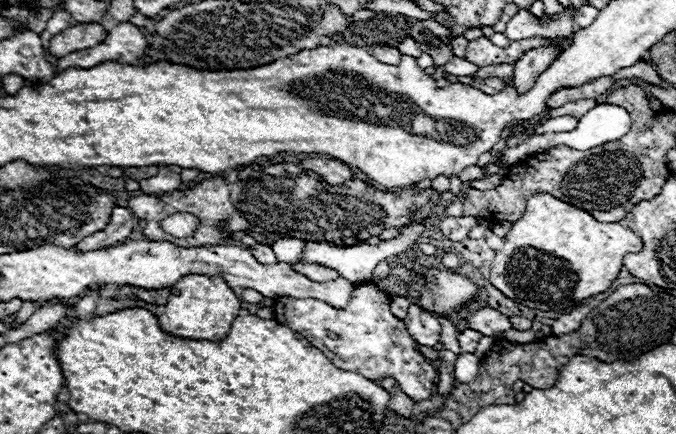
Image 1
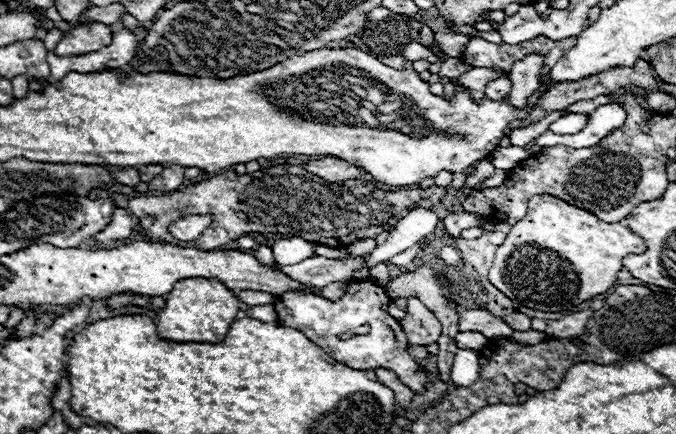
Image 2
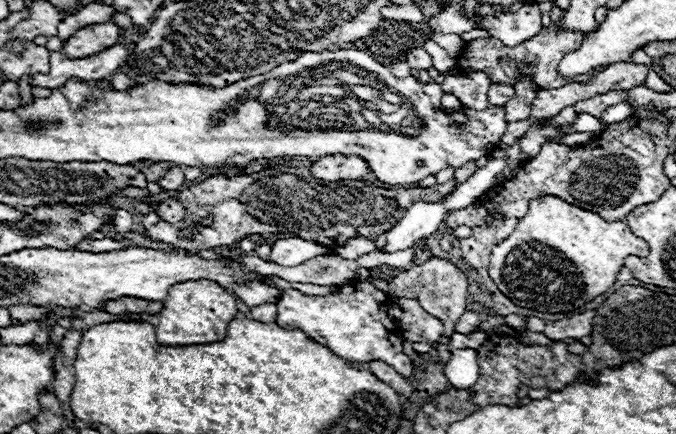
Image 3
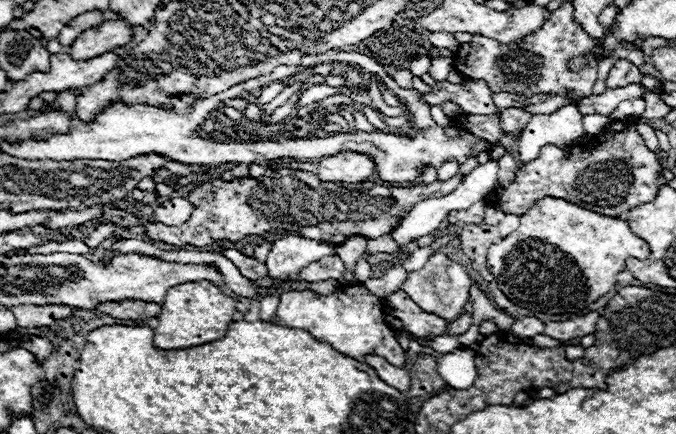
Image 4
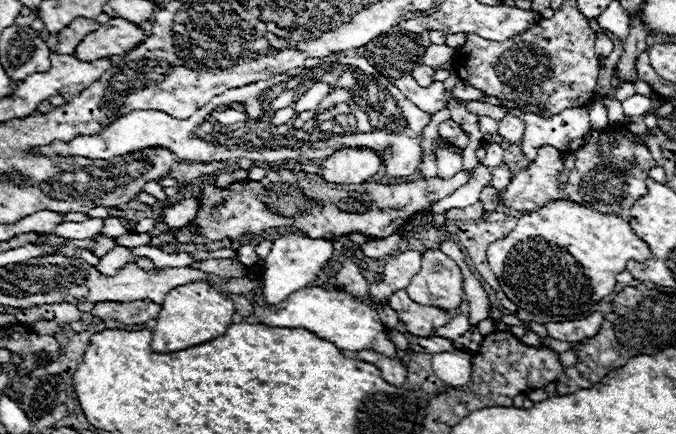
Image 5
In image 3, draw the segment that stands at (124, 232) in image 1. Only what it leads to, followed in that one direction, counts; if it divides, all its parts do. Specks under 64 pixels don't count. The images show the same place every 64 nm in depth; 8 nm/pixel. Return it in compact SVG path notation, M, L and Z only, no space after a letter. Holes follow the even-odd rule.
M118 208L116 214L114 214L114 222L112 222L112 226L114 226L114 232L118 232L118 234L126 234L126 232L130 232L130 230L132 230L132 216L130 216L130 212Z

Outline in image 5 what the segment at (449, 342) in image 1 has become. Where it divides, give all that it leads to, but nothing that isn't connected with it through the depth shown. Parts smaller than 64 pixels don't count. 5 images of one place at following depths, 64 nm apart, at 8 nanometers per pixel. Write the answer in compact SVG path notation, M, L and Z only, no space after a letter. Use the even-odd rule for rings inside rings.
M426 250L420 272L406 288L408 296L422 304L454 314L464 302L464 278L458 264L440 250Z

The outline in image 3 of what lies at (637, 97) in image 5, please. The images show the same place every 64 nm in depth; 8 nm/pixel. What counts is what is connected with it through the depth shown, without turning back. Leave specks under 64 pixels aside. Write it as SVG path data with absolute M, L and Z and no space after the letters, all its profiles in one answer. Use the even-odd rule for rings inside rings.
M620 102L620 104L614 104L614 106L606 108L598 120L600 120L602 124L610 126L610 124L618 124L618 122L626 120L626 118L628 118L628 116L632 116L632 114L634 114L632 106L630 106L630 104L626 104L626 102Z

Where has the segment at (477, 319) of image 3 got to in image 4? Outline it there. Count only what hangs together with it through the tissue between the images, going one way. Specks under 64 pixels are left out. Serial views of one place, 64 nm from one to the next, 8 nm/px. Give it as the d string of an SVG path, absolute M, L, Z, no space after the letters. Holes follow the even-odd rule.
M464 312L462 316L458 316L458 318L446 328L446 334L456 334L456 336L460 336L460 334L468 332L470 326L472 326L472 316L470 316L468 312Z

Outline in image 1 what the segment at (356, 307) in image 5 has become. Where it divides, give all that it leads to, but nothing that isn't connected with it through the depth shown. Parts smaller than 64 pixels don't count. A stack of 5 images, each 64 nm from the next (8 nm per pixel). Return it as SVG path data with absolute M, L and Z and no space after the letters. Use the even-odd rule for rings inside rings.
M370 284L356 286L346 310L336 310L316 298L282 297L277 299L277 303L284 307L276 307L275 319L279 323L288 322L280 324L306 336L308 342L318 346L336 368L362 374L376 384L384 378L394 378L402 392L414 402L428 400L434 394L438 376L436 368L422 356L418 342L408 334L406 324L390 312L390 298ZM326 330L334 332L334 338L326 336Z

